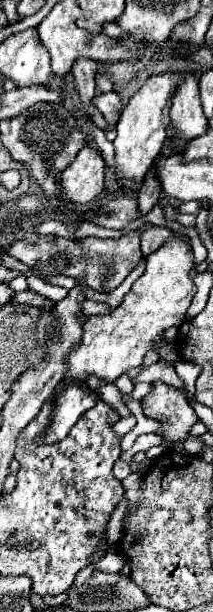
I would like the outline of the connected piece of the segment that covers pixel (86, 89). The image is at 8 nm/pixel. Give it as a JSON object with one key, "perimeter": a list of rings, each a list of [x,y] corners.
{"perimeter":[[[79,57],[73,67],[71,67],[71,73],[73,73],[73,79],[75,79],[75,87],[77,87],[77,93],[81,97],[81,103],[83,103],[83,111],[89,113],[89,115],[95,115],[93,123],[103,129],[103,131],[109,131],[113,125],[107,123],[101,113],[93,107],[91,99],[95,97],[95,67],[97,67],[97,61],[93,59],[85,59],[85,57]]]}

